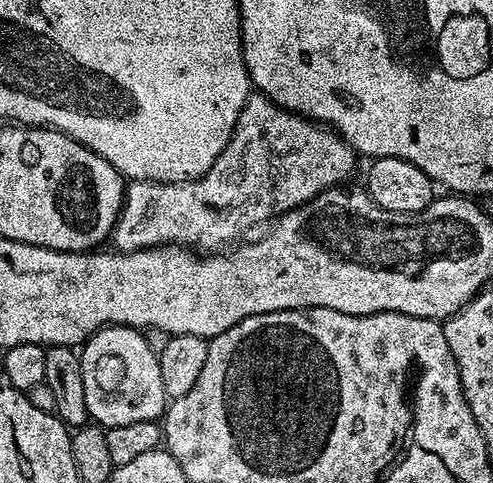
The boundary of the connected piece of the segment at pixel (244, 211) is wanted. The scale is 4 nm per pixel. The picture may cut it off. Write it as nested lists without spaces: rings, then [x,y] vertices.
[[[260,92],[250,93],[249,98],[243,104],[243,112],[239,112],[239,120],[233,129],[231,140],[223,152],[211,164],[211,168],[201,178],[196,178],[193,182],[134,182],[130,181],[125,187],[125,203],[121,206],[121,211],[117,217],[117,223],[113,225],[111,242],[114,242],[118,251],[126,250],[146,250],[152,246],[184,246],[194,252],[217,252],[238,240],[244,239],[245,234],[252,226],[257,226],[260,222],[268,223],[277,217],[278,214],[286,214],[288,210],[293,210],[296,206],[302,206],[305,202],[310,202],[316,194],[324,190],[330,190],[332,186],[340,186],[348,183],[353,174],[353,165],[359,161],[358,155],[349,147],[344,138],[336,130],[330,130],[328,126],[314,122],[312,118],[307,118],[303,114],[298,114],[291,110],[284,110],[281,106],[273,103],[268,96]]]

